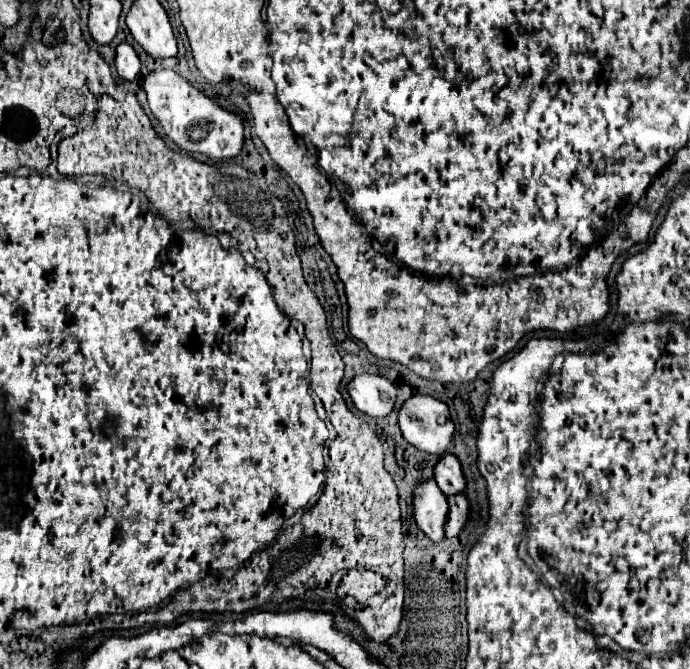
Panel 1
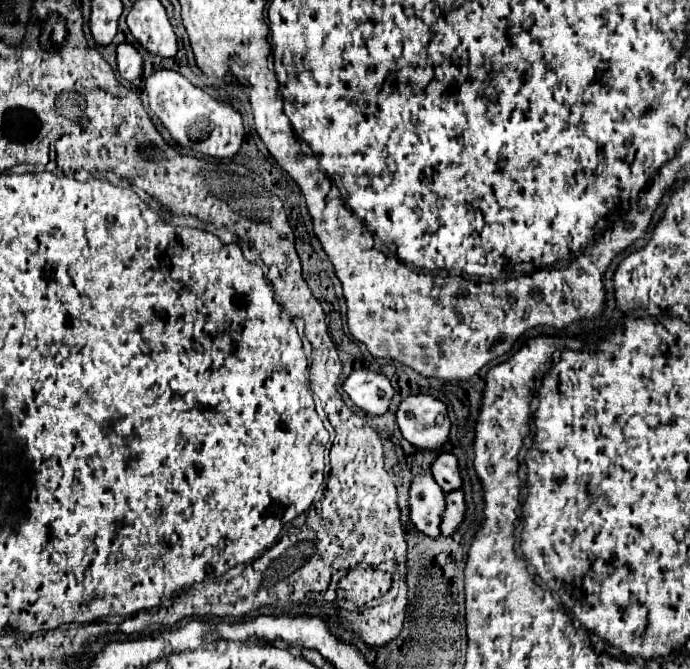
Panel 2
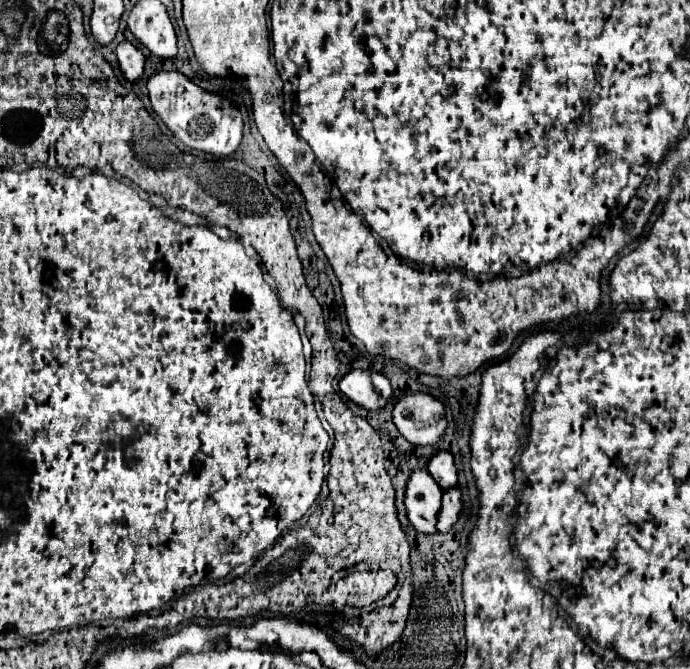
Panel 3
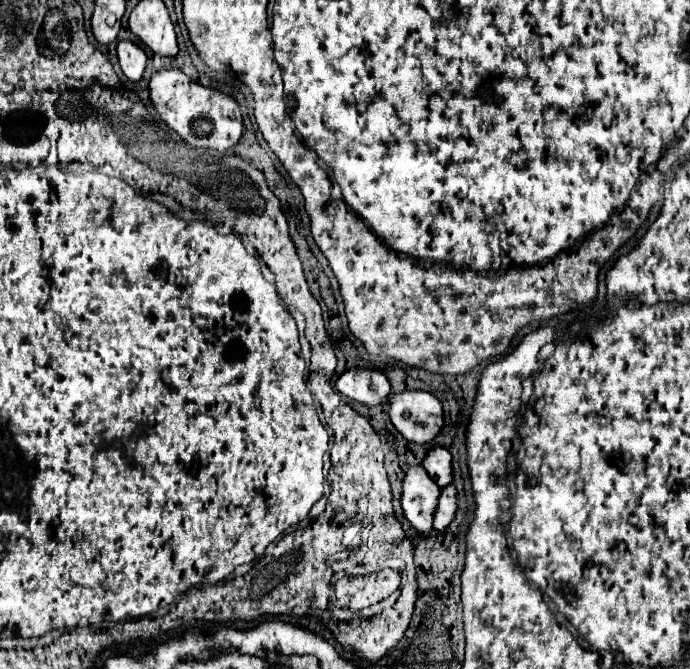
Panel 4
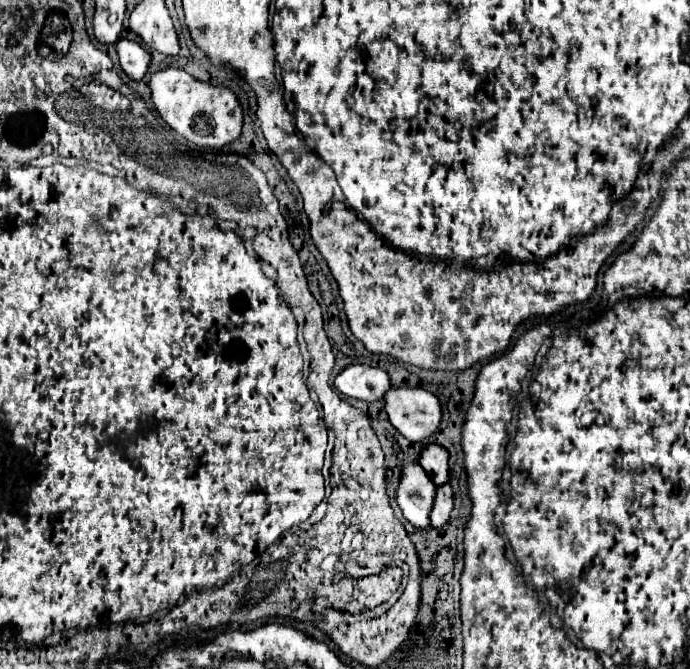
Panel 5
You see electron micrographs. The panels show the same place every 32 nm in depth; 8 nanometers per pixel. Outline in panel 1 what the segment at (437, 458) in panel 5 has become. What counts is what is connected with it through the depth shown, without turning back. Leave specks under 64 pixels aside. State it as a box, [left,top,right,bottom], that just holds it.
[434,454,466,496]

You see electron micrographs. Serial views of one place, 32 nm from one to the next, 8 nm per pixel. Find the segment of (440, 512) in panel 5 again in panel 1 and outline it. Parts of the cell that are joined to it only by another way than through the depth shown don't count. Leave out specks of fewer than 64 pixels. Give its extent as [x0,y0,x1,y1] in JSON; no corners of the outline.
[444,494,470,536]

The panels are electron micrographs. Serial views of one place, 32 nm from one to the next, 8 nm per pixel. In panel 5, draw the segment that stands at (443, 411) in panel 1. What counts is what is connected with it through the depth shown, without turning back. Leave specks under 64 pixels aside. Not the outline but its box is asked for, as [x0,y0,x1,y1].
[384,388,440,442]

